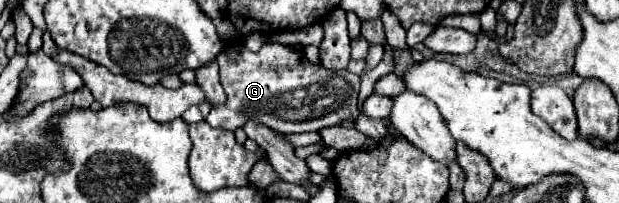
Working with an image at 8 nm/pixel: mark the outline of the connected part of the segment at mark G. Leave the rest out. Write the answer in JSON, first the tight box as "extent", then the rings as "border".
{"extent":[205,41,361,133],"border":[[[265,41],[259,53],[251,53],[245,45],[233,45],[217,55],[217,63],[227,101],[211,107],[205,117],[211,127],[237,131],[253,117],[279,133],[305,133],[341,125],[343,121],[355,121],[359,115],[357,95],[361,77],[345,69],[329,71],[313,65],[299,47]]]}

